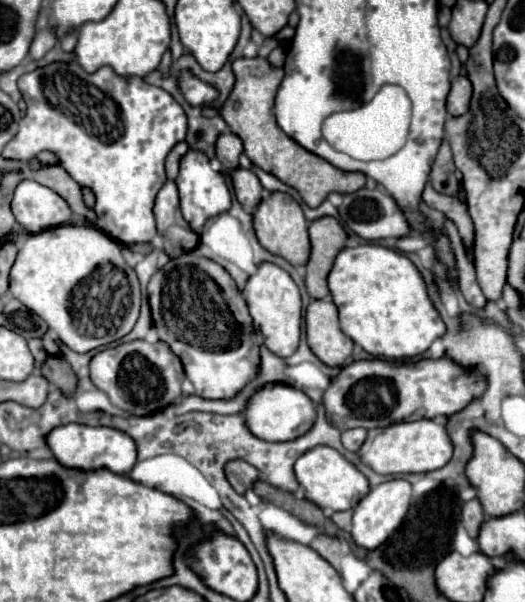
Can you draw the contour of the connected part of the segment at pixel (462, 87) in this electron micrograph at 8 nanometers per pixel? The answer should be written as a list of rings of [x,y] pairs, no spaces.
[[[466,76],[452,80],[452,90],[448,94],[448,112],[452,116],[462,116],[468,112],[472,100],[472,82]]]

